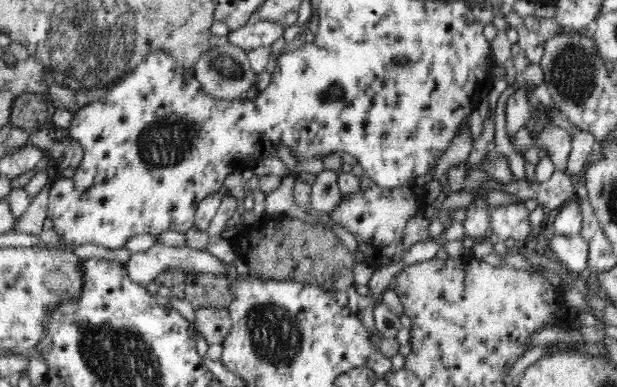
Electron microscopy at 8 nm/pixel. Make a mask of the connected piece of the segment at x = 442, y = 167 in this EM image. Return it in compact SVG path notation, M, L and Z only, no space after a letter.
M468 122L462 124L460 132L452 138L450 146L446 148L444 154L437 159L435 166L429 171L431 177L434 180L440 180L448 168L456 166L458 162L467 161L468 155L472 152L474 142L470 137Z

